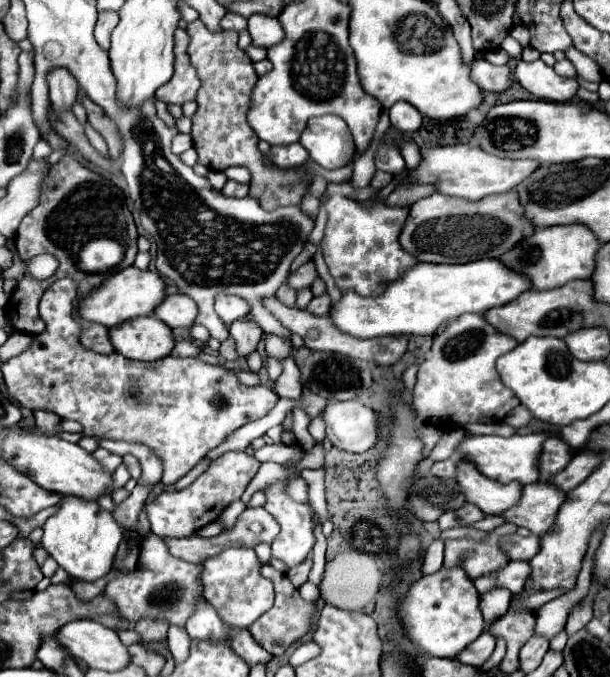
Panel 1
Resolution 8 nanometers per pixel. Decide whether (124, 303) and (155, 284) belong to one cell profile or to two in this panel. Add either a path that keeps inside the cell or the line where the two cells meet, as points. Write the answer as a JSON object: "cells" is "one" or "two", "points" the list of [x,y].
{"cells":"one","points":[[139,294]]}

